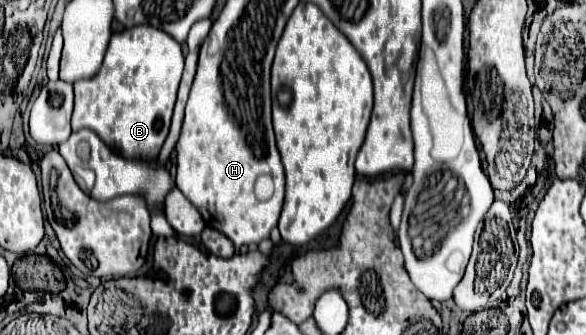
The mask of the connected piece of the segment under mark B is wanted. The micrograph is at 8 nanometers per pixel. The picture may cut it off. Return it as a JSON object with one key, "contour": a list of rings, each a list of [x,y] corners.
{"contour":[[[137,25],[113,33],[99,73],[75,83],[73,131],[83,127],[95,131],[109,149],[125,159],[155,159],[169,133],[181,73],[181,45],[165,31],[151,25]]]}

